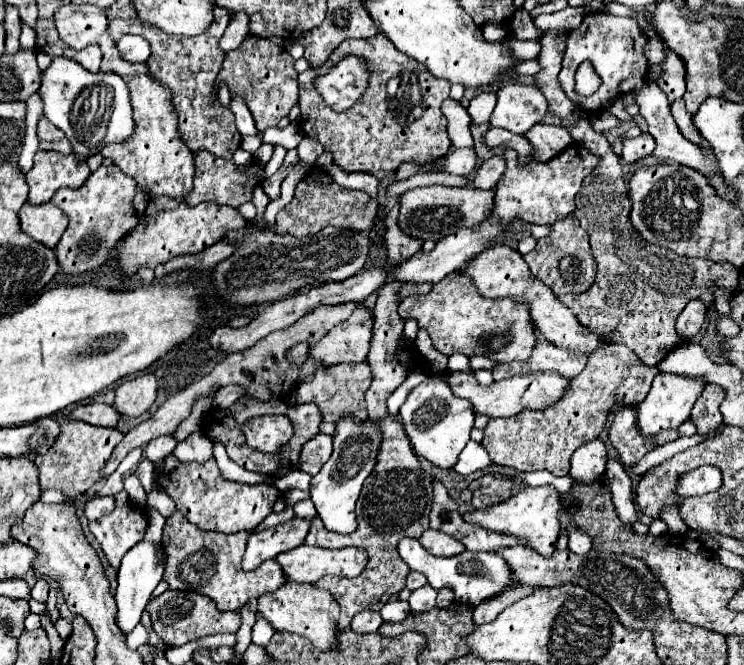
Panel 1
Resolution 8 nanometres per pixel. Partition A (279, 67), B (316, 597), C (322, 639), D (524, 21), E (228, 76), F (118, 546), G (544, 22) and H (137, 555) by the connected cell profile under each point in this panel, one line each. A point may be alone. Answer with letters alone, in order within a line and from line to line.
A E
B C
D
F
G
H

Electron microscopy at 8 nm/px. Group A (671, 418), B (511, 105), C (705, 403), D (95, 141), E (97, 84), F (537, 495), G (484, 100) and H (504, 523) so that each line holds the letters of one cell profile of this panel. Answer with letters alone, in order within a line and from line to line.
A
B
C
D E
F H
G

